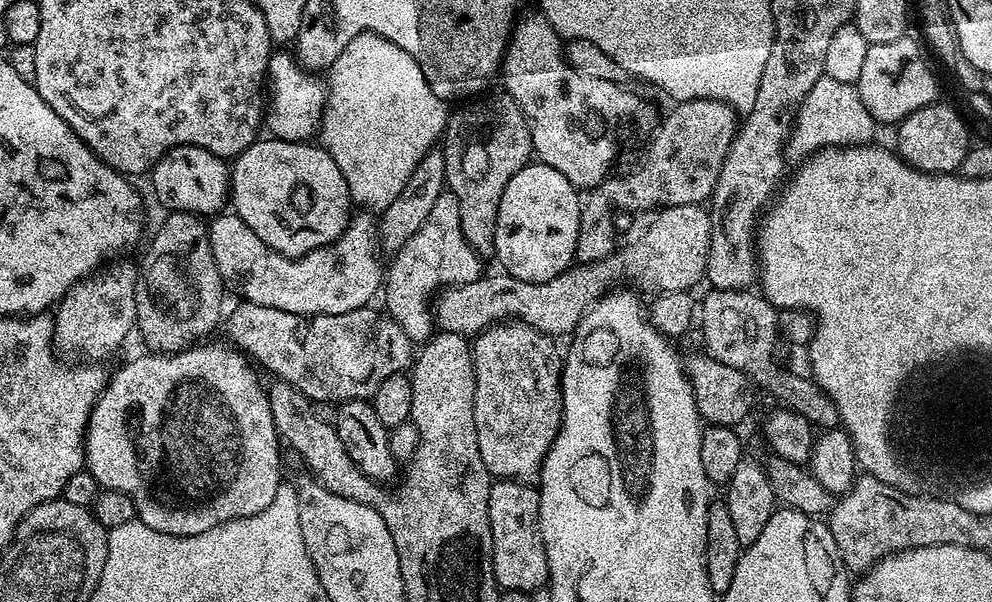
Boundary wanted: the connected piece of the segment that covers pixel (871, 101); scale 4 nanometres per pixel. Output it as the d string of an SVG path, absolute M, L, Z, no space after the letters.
M905 34L894 42L869 44L866 50L862 74L858 74L855 86L862 98L862 106L870 110L877 125L899 125L900 121L914 114L914 110L937 103L936 76L920 49L921 41L917 40L911 40L911 35Z

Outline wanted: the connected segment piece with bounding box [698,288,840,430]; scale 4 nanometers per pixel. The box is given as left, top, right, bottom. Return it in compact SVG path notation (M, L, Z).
M709 289L698 306L698 324L702 326L702 338L707 355L742 370L757 389L764 389L793 412L798 412L820 430L839 427L840 415L833 400L820 388L819 384L807 375L790 370L784 371L774 361L774 344L779 339L777 316L779 311L765 297L751 289L722 291Z

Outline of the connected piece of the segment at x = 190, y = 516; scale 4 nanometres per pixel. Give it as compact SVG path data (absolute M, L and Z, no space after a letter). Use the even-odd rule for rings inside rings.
M210 342L197 343L193 347L184 349L183 352L171 354L152 352L144 354L148 356L136 356L133 360L126 361L116 373L113 371L109 375L108 382L104 385L104 393L98 397L96 405L88 416L88 431L84 434L86 470L95 478L97 485L100 488L122 490L122 494L130 494L139 520L146 526L150 526L150 530L158 530L162 534L171 536L202 534L219 524L225 524L243 516L253 516L266 510L266 506L274 502L274 494L278 494L278 486L282 482L282 476L280 476L282 441L276 435L274 414L270 410L267 387L263 383L260 385L255 372L257 369L235 347L223 348L220 344L208 343Z

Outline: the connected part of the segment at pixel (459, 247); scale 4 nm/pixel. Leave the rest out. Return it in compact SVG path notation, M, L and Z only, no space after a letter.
M445 190L434 202L426 222L392 257L392 265L387 265L382 280L383 307L402 330L414 342L423 342L434 332L433 300L437 292L445 286L464 284L468 280L478 280L482 275L482 257L466 242L462 234L462 218L458 214L458 198Z

